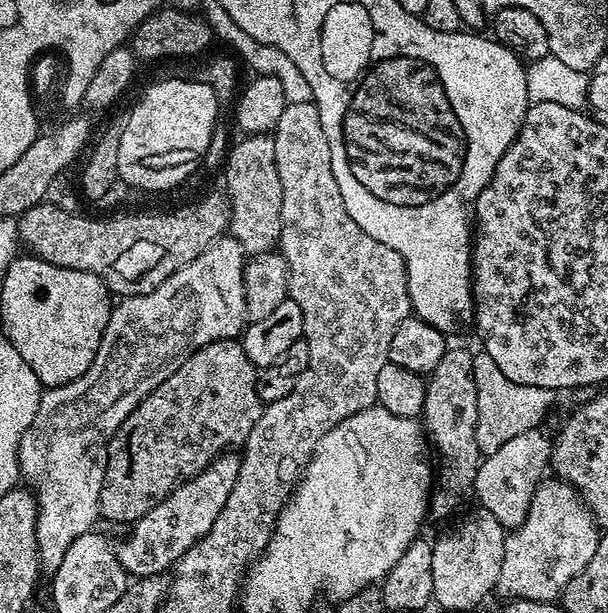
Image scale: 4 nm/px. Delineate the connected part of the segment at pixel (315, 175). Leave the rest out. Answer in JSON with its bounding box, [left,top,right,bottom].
[242,101,412,505]

